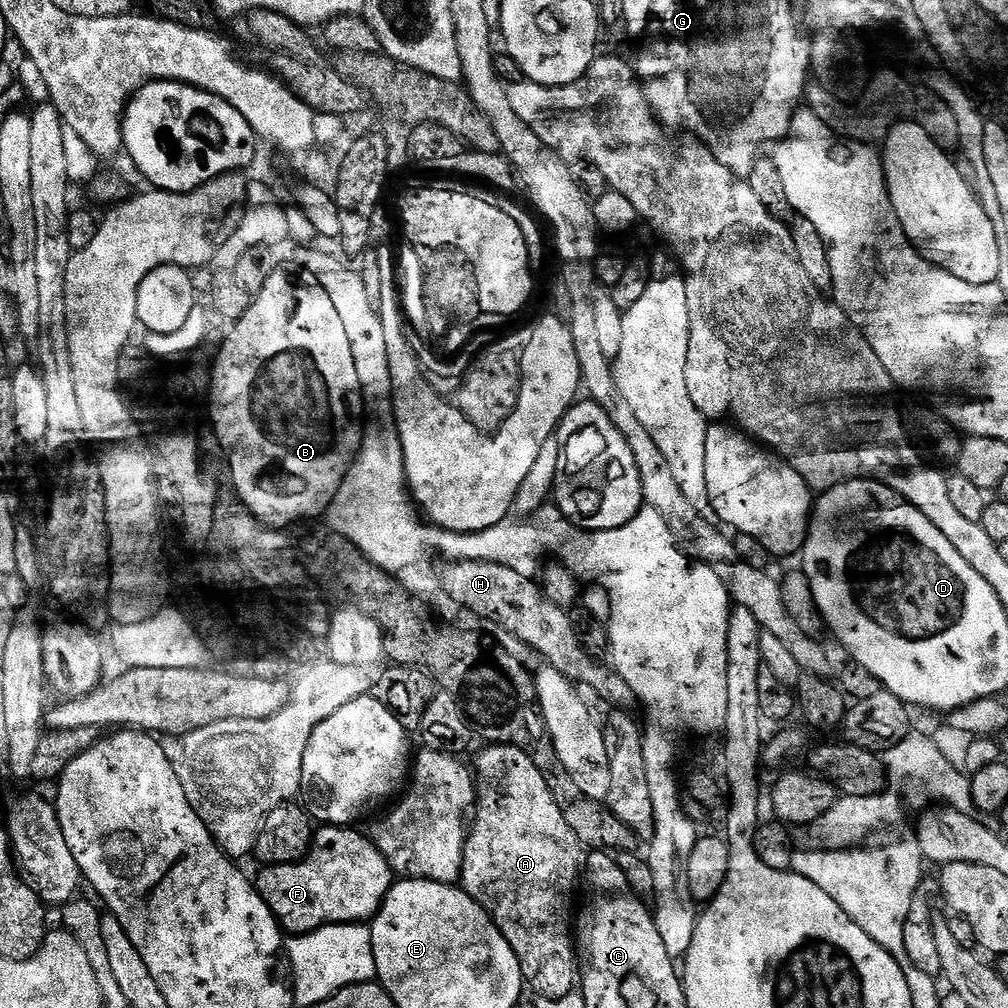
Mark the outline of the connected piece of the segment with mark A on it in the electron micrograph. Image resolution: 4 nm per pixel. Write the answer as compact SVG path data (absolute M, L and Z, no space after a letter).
M492 744L484 747L488 748L482 749L477 754L476 764L474 763L474 779L478 785L478 803L475 805L474 815L470 820L470 831L464 841L464 861L460 866L459 883L464 892L470 894L470 898L474 898L474 902L478 902L488 911L490 918L498 926L498 930L502 930L502 938L506 938L506 942L510 942L510 950L514 950L514 954L518 958L518 966L522 966L525 985L531 991L533 988L538 994L537 997L546 1000L560 1000L561 997L572 992L578 984L578 949L574 943L572 891L575 888L577 891L578 881L582 876L582 855L580 856L582 845L578 842L574 830L570 830L570 826L566 826L566 818L562 818L562 810L558 810L558 802L554 802L554 794L550 794L550 786L546 782L546 778L524 750L509 744Z

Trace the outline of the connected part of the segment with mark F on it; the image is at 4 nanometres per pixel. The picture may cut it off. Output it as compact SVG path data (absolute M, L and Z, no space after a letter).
M320 826L314 832L314 847L309 851L304 859L299 860L297 864L274 864L263 869L264 873L260 877L255 877L254 883L259 891L261 898L270 906L270 910L276 915L276 921L279 922L281 929L288 934L303 934L313 932L315 928L325 928L328 924L359 924L368 922L379 912L381 904L388 896L388 891L392 889L394 883L394 873L386 858L378 850L378 846L373 844L367 835L364 836L352 826Z

